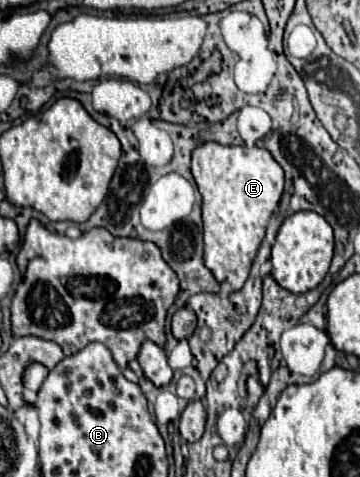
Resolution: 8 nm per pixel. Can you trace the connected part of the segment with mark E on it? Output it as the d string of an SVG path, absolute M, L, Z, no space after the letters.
M208 141L192 151L192 177L202 195L204 265L218 283L230 283L240 291L250 265L264 239L266 225L278 207L284 189L284 171L264 147L224 147Z

